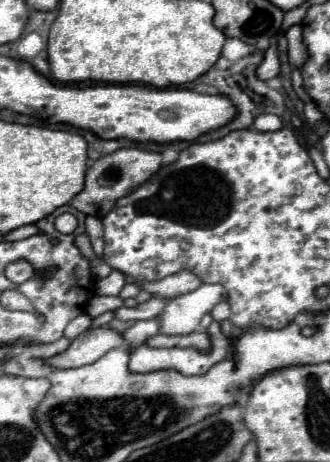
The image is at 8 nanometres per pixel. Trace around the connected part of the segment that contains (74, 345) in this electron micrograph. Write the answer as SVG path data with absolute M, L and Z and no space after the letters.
M96 328L92 332L84 332L78 338L74 338L64 352L48 358L46 364L56 370L80 368L86 364L94 364L108 350L120 348L122 344L124 344L124 340L118 332L114 332L110 328Z

